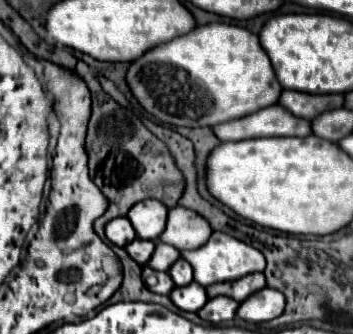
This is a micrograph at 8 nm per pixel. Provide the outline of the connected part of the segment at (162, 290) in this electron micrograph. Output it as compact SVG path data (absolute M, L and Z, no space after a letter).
M145 268L143 276L145 276L145 278L147 278L147 276L155 276L155 278L157 278L157 284L151 288L155 294L169 294L169 292L175 288L175 284L173 284L173 280L171 280L171 276L169 276L167 272L153 272L153 270Z

